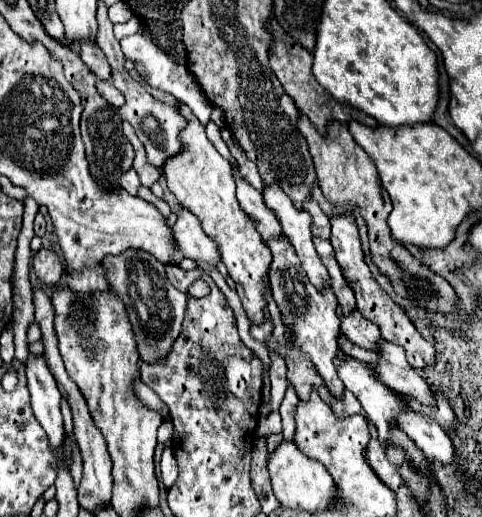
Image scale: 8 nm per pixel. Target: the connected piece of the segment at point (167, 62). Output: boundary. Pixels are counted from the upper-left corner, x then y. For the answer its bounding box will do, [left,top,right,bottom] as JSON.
[121,34,211,124]

